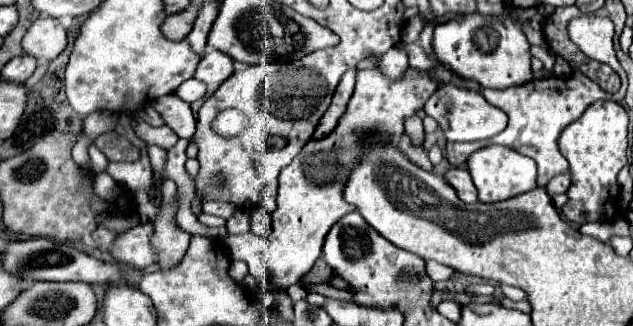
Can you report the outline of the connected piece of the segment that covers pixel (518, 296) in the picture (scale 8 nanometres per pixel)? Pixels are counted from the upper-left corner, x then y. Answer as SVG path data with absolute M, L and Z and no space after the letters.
M502 283L499 284L499 288L502 294L512 301L517 302L527 298L526 293L522 289L511 287Z

